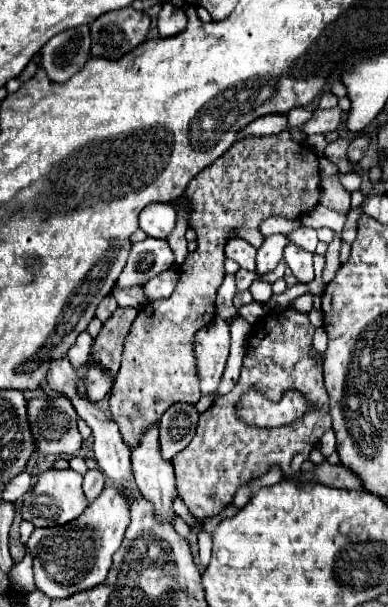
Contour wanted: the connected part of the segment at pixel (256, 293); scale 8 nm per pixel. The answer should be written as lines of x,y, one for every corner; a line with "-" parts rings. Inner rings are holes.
257,281
255,285
251,285
251,287
249,287
249,291
253,293
253,299
257,299
259,303
265,303
265,301
273,295
271,285
269,285
269,283
261,283
261,281

